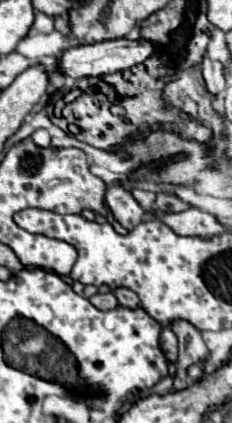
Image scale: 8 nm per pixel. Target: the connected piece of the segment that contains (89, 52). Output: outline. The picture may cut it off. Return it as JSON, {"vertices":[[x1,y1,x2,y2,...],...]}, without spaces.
{"vertices":[[120,38,120,40,106,40,106,42,98,42,98,44,88,44,88,46,80,46,80,48,68,48,62,62,58,64,58,70,64,74,70,74,74,78,82,78,82,76,104,76,104,74,112,74,112,72,120,72,126,68,132,68,140,62,146,62,154,52,158,50,156,44,148,42,148,40,130,40,130,38]]}

